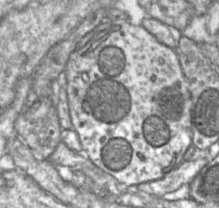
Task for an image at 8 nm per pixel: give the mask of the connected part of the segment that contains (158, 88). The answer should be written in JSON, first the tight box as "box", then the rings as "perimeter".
{"box":[66,20,191,186],"perimeter":[[[114,20],[111,26],[99,33],[82,48],[75,48],[70,54],[66,67],[66,89],[69,114],[73,129],[79,137],[84,154],[104,172],[110,174],[125,186],[153,181],[162,178],[169,171],[183,162],[183,156],[190,145],[191,138],[191,95],[189,84],[180,66],[174,49],[159,42],[150,32],[141,25],[132,25],[125,20]]]}

